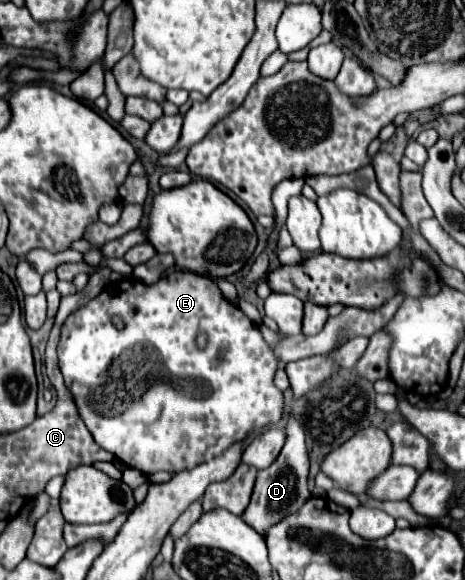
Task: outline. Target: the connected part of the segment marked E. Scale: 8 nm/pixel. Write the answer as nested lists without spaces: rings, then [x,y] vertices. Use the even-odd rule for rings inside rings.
[[[174,271],[174,273],[162,275],[152,285],[146,285],[146,283],[142,283],[138,279],[120,279],[116,283],[110,283],[108,287],[104,287],[98,297],[90,299],[84,307],[74,311],[66,319],[66,323],[62,325],[62,337],[60,337],[60,343],[58,343],[58,361],[60,361],[60,371],[64,375],[64,383],[68,385],[70,393],[74,395],[74,403],[78,407],[78,413],[84,419],[86,427],[90,429],[94,441],[100,447],[114,453],[118,461],[122,461],[124,465],[128,465],[132,469],[138,469],[144,475],[152,475],[156,471],[168,471],[168,473],[174,475],[174,473],[192,469],[192,467],[196,467],[196,465],[200,465],[204,461],[210,461],[210,459],[218,457],[232,443],[246,441],[246,437],[252,431],[268,427],[268,425],[276,425],[282,419],[282,413],[284,413],[284,395],[274,385],[274,373],[276,373],[276,363],[278,361],[274,357],[274,351],[262,339],[262,333],[260,333],[258,325],[254,325],[236,305],[232,305],[230,301],[224,299],[224,295],[218,289],[216,281],[212,281],[208,277],[202,277],[198,273],[190,273],[190,271]],[[114,315],[118,315],[124,321],[122,329],[118,329],[112,323]],[[200,333],[206,335],[204,349],[200,349],[196,345],[196,337]]]

